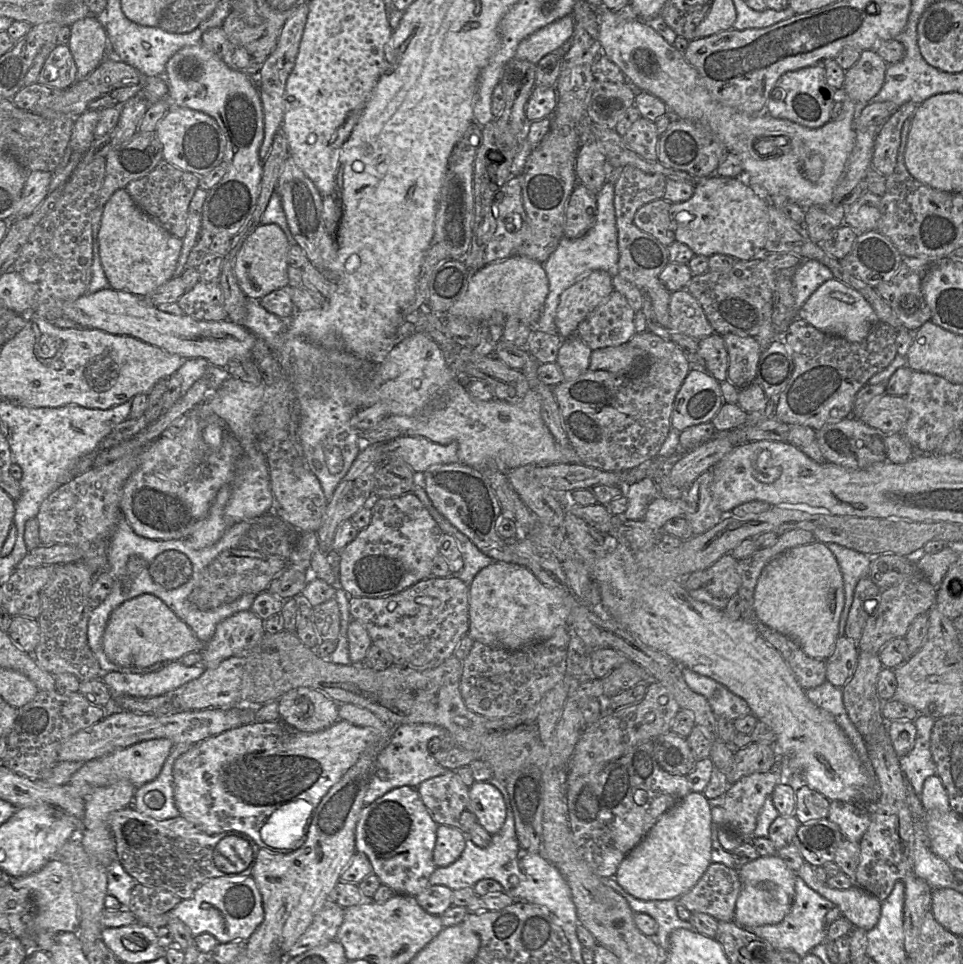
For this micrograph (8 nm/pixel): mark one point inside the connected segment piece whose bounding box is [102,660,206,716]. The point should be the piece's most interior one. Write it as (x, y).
(165, 680)

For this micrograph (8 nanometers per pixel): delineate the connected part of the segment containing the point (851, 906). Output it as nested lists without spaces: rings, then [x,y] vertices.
[[[805,862],[796,872],[805,883],[838,907],[854,927],[870,931],[876,926],[881,915],[882,902],[857,884],[849,889],[834,889],[820,882],[813,866]]]

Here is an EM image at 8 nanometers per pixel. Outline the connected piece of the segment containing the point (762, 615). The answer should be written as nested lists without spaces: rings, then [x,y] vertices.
[[[820,541],[797,546],[774,557],[763,568],[754,592],[752,612],[755,619],[796,641],[810,657],[826,661],[839,636],[839,622],[845,603],[843,576],[834,554]]]

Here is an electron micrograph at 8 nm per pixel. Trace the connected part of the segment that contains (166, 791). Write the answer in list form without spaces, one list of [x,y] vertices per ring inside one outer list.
[[[174,744],[159,775],[137,787],[133,799],[133,807],[137,811],[156,820],[180,816],[174,798],[173,766],[176,759],[193,745]]]

